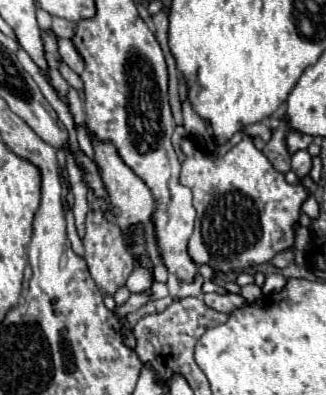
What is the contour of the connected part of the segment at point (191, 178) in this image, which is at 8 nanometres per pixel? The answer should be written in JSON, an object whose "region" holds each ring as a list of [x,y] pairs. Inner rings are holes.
{"region":[[[184,138],[180,148],[186,156],[180,182],[192,190],[196,208],[196,226],[188,242],[188,254],[196,264],[208,264],[224,274],[248,270],[294,246],[294,226],[308,190],[288,184],[250,138],[232,146],[222,158],[204,154],[190,138]]]}

